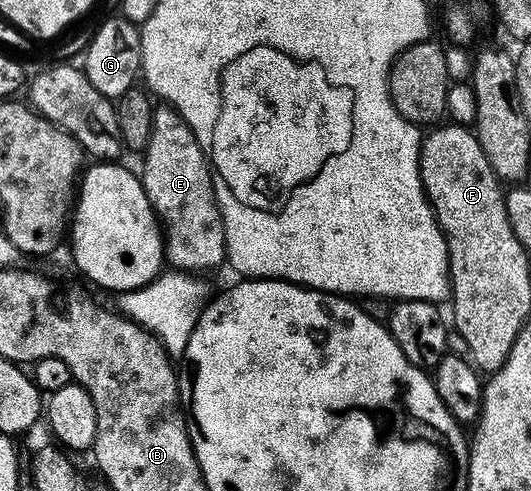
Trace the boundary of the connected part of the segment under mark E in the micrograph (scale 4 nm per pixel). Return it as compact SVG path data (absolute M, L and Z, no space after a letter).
M162 103L154 109L151 137L144 150L146 158L140 168L140 180L148 195L148 203L154 208L159 222L164 226L164 257L178 271L202 271L214 269L226 261L226 240L220 206L214 194L214 174L192 127L169 105Z

